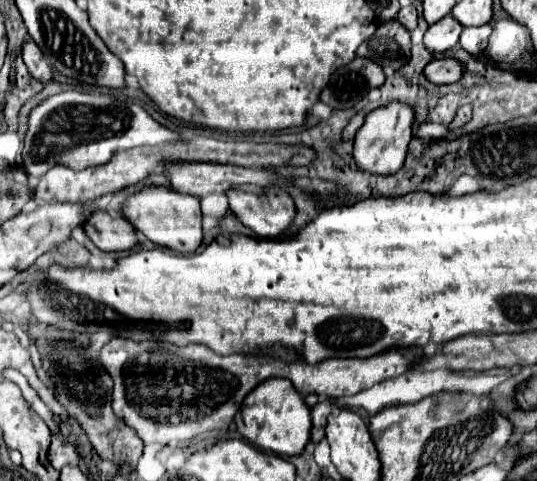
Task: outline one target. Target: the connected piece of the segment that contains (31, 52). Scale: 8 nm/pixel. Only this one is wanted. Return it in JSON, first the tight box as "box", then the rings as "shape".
{"box":[22,38,52,80],"shape":[[[28,38],[24,44],[22,44],[22,58],[24,58],[24,64],[28,66],[30,74],[40,80],[52,80],[52,70],[50,66],[46,64],[44,56],[42,56],[42,50],[36,46],[36,42],[32,42],[32,38]]]}

